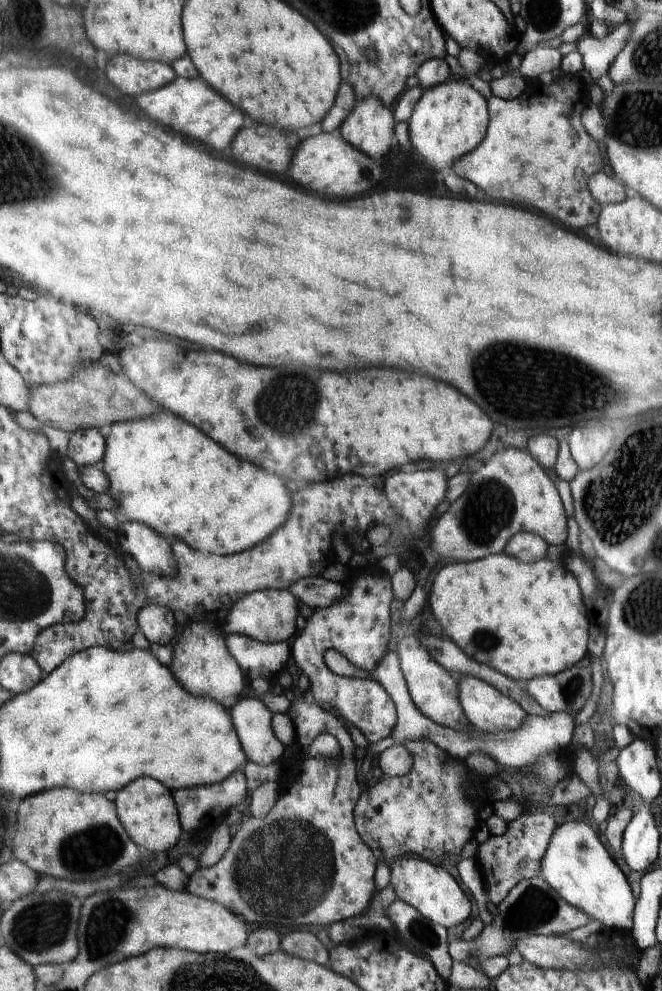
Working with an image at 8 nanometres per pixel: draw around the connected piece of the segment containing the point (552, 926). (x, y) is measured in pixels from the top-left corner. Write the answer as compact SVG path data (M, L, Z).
M542 878L522 879L511 888L502 902L497 906L498 913L493 916L492 922L483 926L480 934L471 941L456 939L447 945L447 952L453 961L469 964L476 970L481 970L484 959L505 956L515 948L517 942L530 935L564 935L576 928L588 924L592 919L581 910L568 904L559 894Z

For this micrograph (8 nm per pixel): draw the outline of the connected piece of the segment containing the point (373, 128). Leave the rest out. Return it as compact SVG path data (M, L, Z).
M370 97L357 102L338 129L353 147L378 161L390 150L394 118L379 98Z

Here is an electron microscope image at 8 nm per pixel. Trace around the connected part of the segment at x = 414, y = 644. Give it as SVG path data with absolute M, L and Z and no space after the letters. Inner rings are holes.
M409 634L404 636L398 642L396 650L406 686L418 710L436 724L455 731L472 729L468 725L467 716L460 702L460 684L457 675L448 672L440 663L437 663L420 644L416 635Z

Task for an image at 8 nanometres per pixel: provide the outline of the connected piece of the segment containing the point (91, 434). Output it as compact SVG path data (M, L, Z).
M78 429L69 435L66 456L78 467L98 464L106 452L107 444L104 444L104 438L98 429Z

